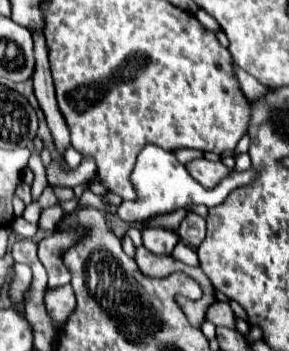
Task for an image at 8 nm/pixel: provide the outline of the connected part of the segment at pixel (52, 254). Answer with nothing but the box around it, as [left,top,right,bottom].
[38,227,84,287]

